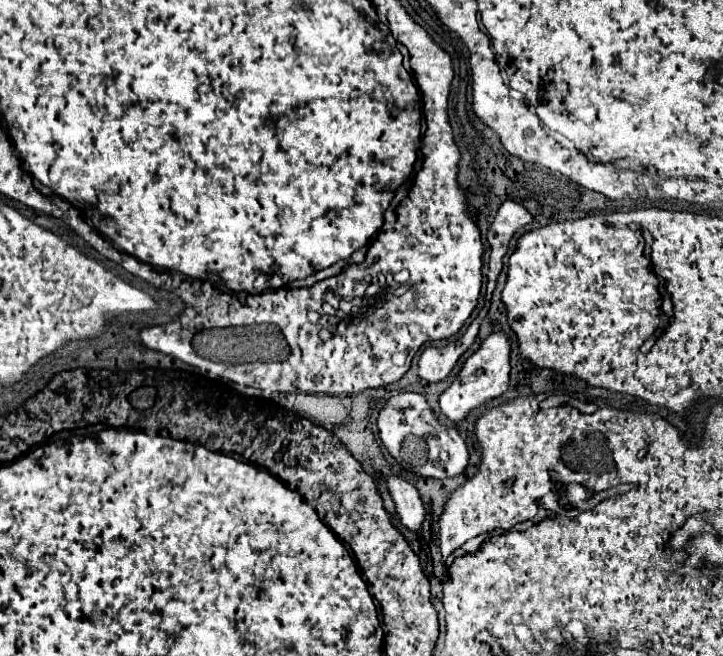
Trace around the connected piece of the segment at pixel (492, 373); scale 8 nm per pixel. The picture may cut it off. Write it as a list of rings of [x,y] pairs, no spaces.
[[[501,330],[491,332],[483,340],[479,350],[473,352],[463,362],[463,368],[453,378],[451,386],[441,394],[441,398],[439,398],[441,412],[453,422],[461,422],[467,416],[469,410],[489,402],[491,398],[501,396],[507,390],[507,386],[509,386],[509,354],[511,354],[511,338],[505,332],[501,332]]]

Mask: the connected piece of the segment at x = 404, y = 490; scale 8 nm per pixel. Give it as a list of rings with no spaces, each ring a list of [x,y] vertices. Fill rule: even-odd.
[[[395,474],[387,476],[387,488],[397,506],[401,524],[407,526],[411,532],[419,532],[425,520],[425,508],[423,508],[417,488],[409,480]]]

